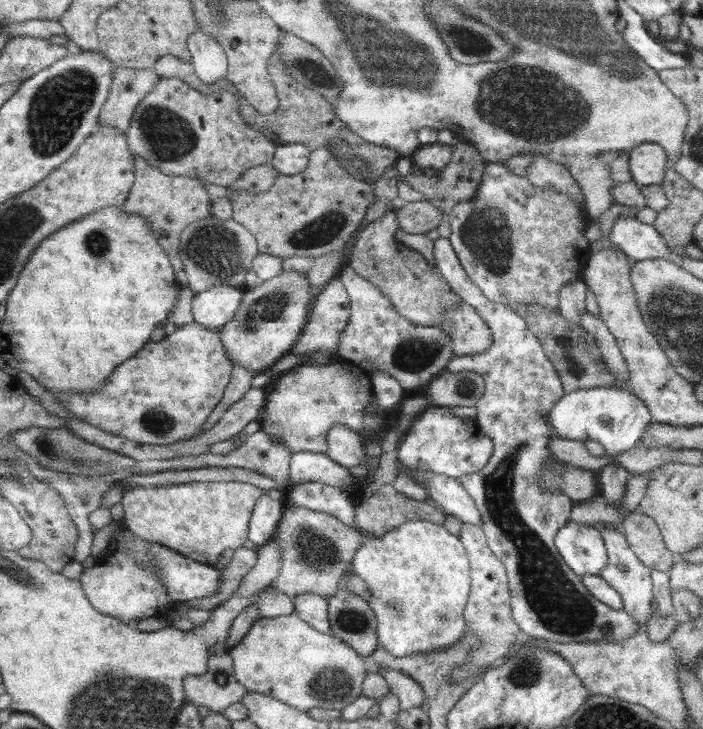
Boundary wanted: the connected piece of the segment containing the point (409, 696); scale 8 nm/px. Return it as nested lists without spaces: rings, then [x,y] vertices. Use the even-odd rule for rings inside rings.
[[[382,667],[379,669],[389,684],[389,692],[396,694],[399,698],[399,708],[409,710],[410,708],[423,708],[425,694],[418,682],[402,671]]]

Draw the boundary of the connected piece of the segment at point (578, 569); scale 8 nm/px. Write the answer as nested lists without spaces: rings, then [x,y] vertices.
[[[570,521],[556,531],[554,542],[564,562],[578,577],[586,574],[599,575],[604,565],[608,562],[607,550],[602,540],[602,534],[593,525],[580,524]]]

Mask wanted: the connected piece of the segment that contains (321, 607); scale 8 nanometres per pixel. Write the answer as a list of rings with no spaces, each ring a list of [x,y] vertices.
[[[298,594],[293,599],[295,615],[303,622],[310,624],[314,630],[323,634],[331,634],[330,623],[327,618],[328,598],[318,594]]]

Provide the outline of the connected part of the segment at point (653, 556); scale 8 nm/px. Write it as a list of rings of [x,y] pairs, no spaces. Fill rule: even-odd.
[[[638,509],[628,514],[620,525],[630,548],[644,566],[669,572],[676,558],[666,548],[663,536],[654,519]]]

